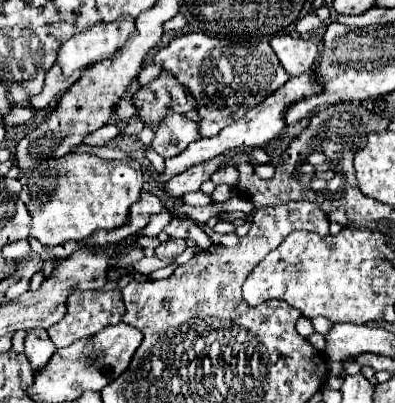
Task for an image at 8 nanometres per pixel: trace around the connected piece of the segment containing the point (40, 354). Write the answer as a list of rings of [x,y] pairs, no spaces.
[[[35,327],[35,329],[27,331],[27,337],[25,337],[25,355],[29,355],[33,371],[37,371],[37,367],[43,367],[53,353],[55,353],[55,345],[49,339],[49,335],[47,335],[45,329]]]

